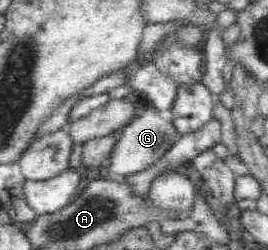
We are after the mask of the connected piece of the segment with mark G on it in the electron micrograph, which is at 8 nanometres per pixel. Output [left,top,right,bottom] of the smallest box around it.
[91,105,181,179]

